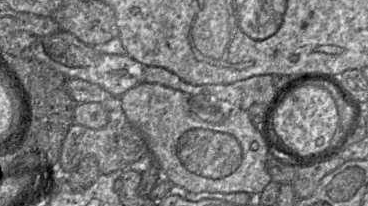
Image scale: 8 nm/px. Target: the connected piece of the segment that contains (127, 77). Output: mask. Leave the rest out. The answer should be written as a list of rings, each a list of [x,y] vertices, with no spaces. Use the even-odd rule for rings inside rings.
[[[41,38],[41,40],[38,40],[36,42],[36,46],[34,47],[34,57],[24,59],[37,59],[38,61],[48,65],[52,69],[61,72],[66,76],[67,79],[79,78],[97,84],[114,97],[120,97],[127,90],[144,82],[143,80],[145,66],[140,62],[132,59],[127,54],[100,54],[95,65],[90,65],[86,67],[69,67],[53,60],[50,57],[50,55],[44,48]]]

